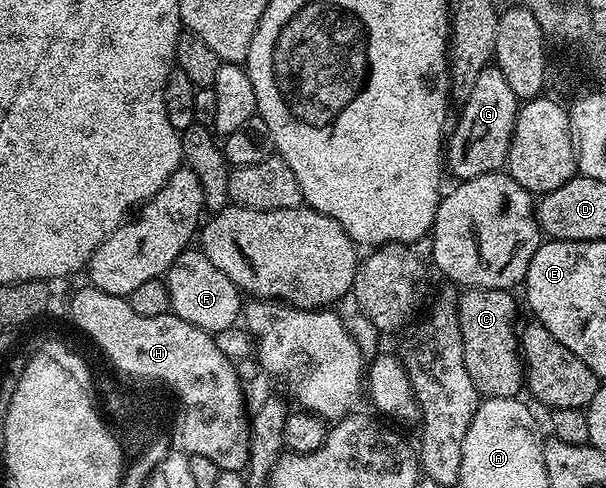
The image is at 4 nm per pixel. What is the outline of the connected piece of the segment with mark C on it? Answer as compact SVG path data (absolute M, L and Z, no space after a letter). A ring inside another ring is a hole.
M465 287L458 296L466 370L470 370L470 378L484 398L516 398L526 384L516 324L516 300L512 295L507 288Z

